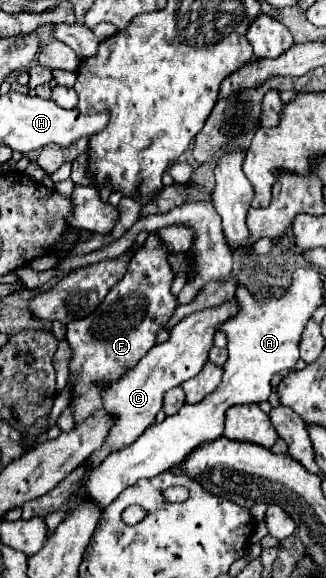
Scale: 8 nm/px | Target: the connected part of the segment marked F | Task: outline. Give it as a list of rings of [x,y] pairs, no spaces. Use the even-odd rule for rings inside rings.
[[[151,232],[145,244],[131,256],[125,276],[109,290],[99,308],[93,314],[67,324],[67,342],[73,350],[69,360],[69,382],[75,424],[81,424],[103,410],[101,392],[137,366],[137,362],[155,346],[157,332],[165,328],[179,306],[177,296],[171,292],[173,270],[167,262],[169,254],[171,252],[159,234]]]

